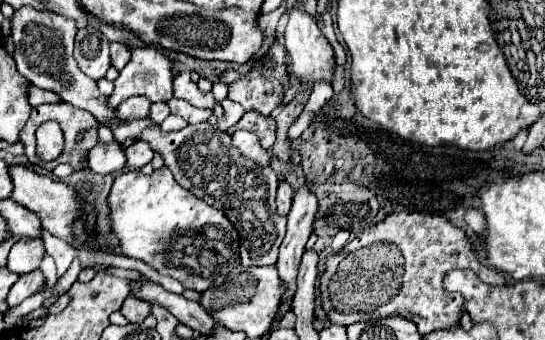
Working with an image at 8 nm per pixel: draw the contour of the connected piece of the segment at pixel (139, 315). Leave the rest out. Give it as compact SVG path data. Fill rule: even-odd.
M128 295L120 313L130 321L130 323L142 323L148 313L150 313L150 303L144 299L136 299L134 295Z

